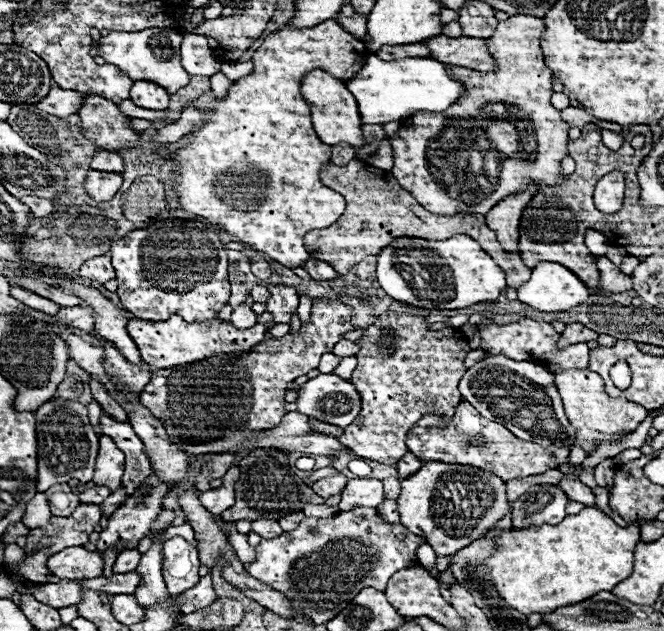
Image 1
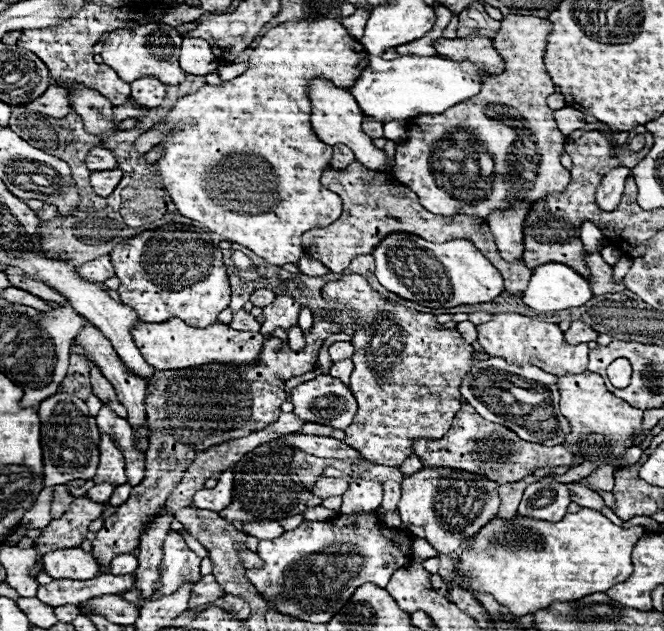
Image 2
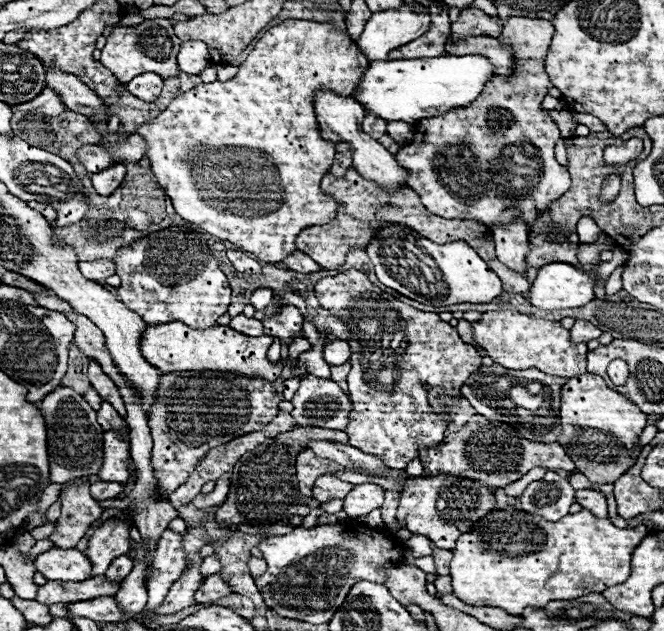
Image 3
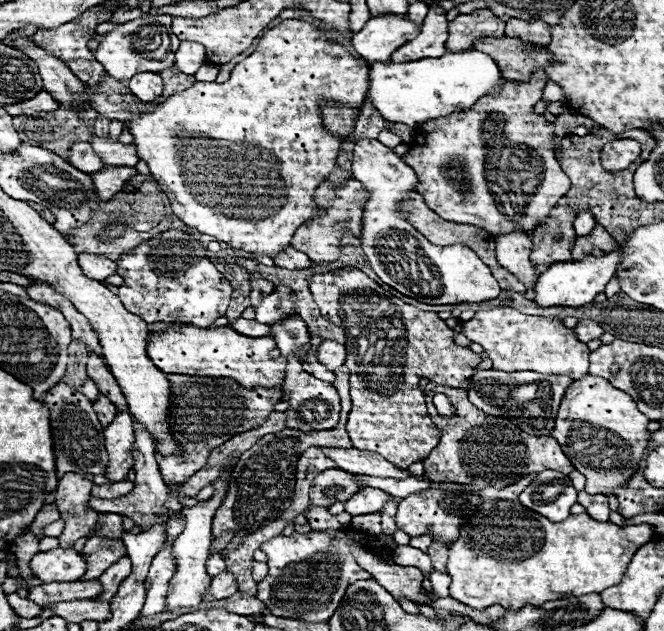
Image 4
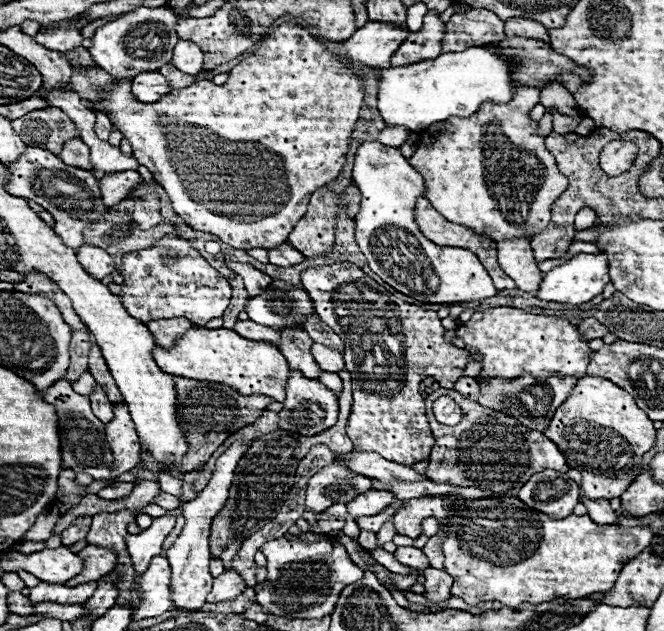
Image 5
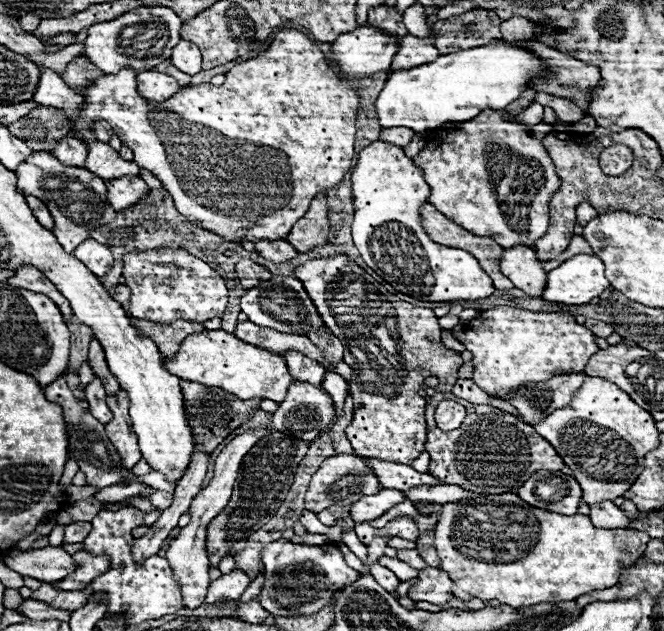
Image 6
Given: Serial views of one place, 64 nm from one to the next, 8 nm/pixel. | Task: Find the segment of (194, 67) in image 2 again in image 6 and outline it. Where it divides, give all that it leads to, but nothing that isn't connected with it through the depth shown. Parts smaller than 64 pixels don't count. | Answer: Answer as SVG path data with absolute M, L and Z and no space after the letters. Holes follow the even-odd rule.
M180 40L174 50L172 50L172 56L170 56L172 64L186 72L186 74L198 74L202 68L200 68L200 62L202 62L202 56L200 56L200 50L198 46L194 46L194 42L188 42L188 40Z

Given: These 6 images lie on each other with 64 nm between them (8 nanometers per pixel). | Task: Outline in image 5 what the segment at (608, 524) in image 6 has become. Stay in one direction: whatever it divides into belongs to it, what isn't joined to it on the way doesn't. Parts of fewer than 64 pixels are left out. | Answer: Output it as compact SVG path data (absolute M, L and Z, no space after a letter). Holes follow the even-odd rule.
M580 498L580 502L588 508L588 516L596 524L618 524L618 514L610 508L610 500L590 500L590 498Z

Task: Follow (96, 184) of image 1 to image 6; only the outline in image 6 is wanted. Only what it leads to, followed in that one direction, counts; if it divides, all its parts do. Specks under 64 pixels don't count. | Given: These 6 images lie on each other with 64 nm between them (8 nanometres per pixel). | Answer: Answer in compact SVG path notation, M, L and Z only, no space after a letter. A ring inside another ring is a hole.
M122 176L122 178L110 180L106 182L106 188L108 188L108 202L114 206L116 212L122 212L128 206L138 204L150 192L150 188L140 176L128 176L128 178Z

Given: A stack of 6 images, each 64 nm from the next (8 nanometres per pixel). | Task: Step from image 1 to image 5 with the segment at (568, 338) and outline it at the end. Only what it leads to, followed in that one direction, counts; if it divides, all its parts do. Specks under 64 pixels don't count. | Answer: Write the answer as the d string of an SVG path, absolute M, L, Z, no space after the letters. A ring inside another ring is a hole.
M586 318L582 324L580 324L584 336L588 340L594 340L594 338L604 338L608 334L608 328L604 324L600 324L596 318Z

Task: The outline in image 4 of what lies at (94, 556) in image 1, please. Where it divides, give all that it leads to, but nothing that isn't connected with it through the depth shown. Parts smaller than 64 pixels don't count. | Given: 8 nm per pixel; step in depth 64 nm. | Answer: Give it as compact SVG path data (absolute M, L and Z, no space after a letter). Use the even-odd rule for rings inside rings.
M56 548L34 554L30 568L42 582L74 582L84 576L86 562L82 554L72 548Z

